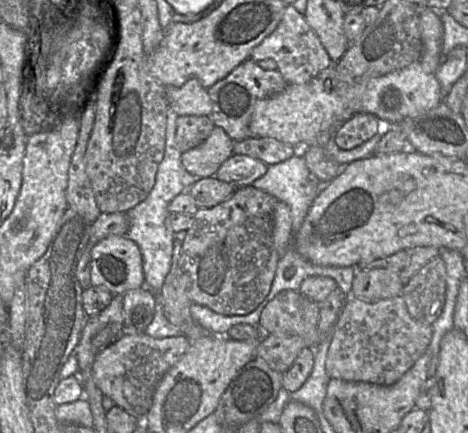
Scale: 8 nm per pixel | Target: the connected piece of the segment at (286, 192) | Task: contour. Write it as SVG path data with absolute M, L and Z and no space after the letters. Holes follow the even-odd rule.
M292 156L280 163L268 165L266 173L250 186L265 191L288 205L294 238L315 197L327 184L329 183L321 183L310 173L302 156ZM307 178L314 186L306 184Z

